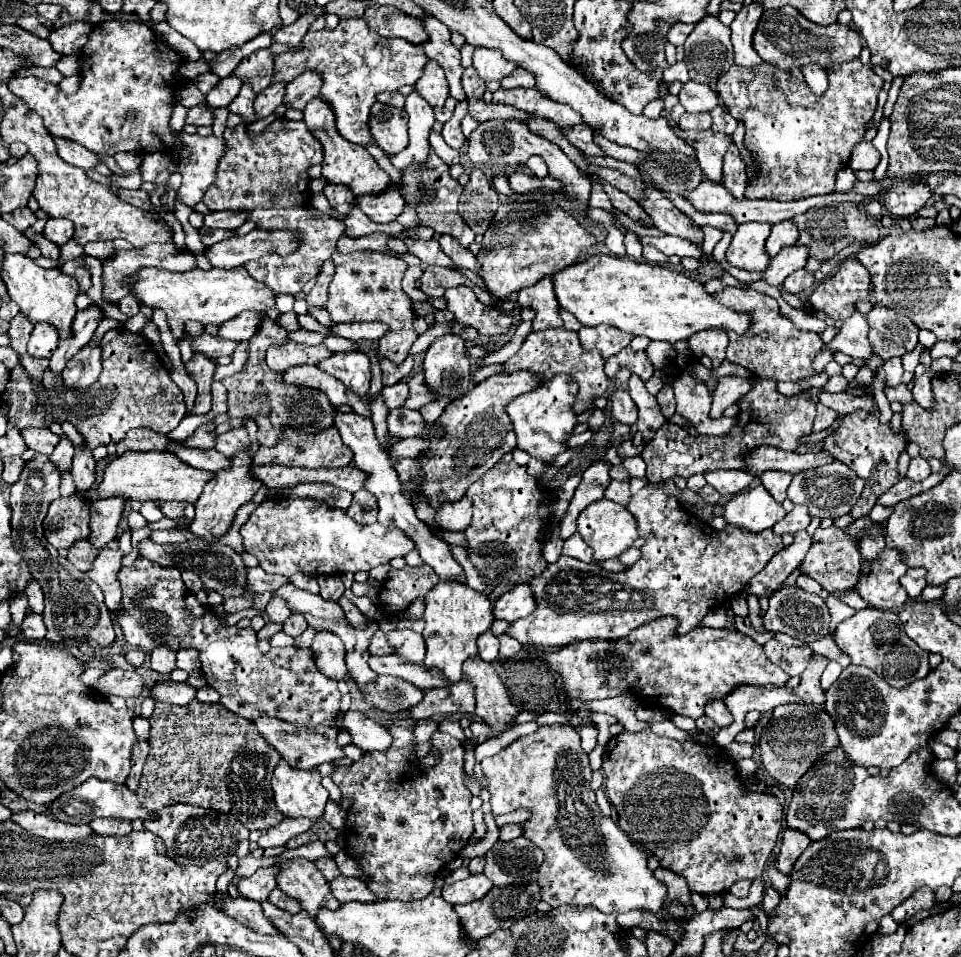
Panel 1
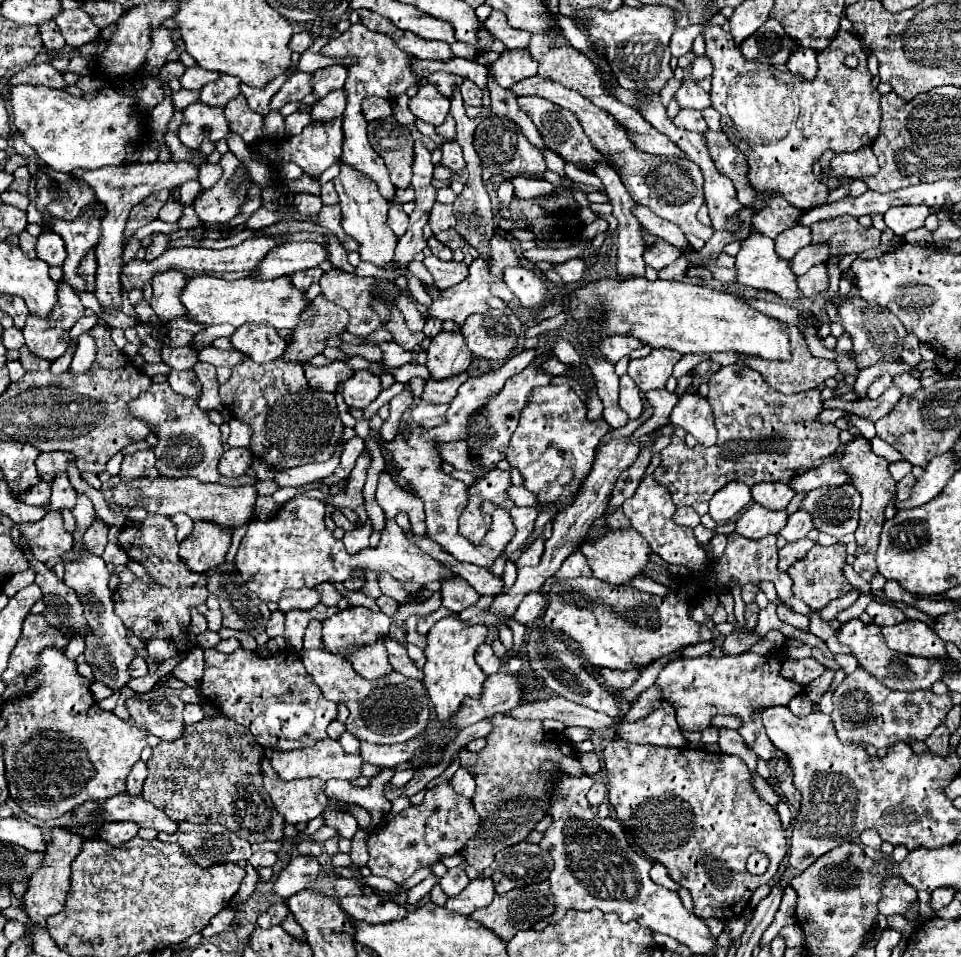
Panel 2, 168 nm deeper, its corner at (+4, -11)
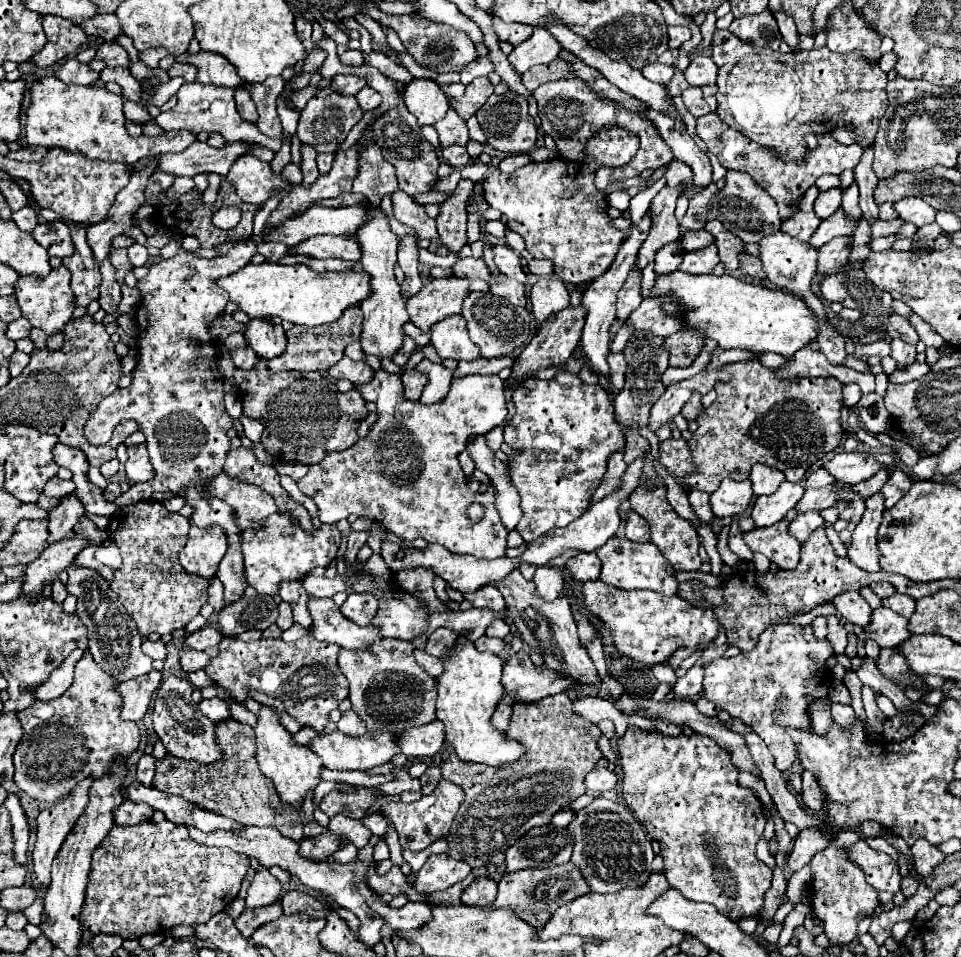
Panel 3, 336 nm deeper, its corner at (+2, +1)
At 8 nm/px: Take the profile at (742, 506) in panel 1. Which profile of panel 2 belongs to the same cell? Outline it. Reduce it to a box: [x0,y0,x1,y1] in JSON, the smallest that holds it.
[736,504,788,540]

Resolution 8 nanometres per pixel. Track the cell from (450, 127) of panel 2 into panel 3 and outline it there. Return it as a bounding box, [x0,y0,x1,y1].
[434,108,468,146]

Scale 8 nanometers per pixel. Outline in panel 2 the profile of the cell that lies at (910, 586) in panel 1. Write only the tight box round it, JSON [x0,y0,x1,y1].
[882,582,916,604]

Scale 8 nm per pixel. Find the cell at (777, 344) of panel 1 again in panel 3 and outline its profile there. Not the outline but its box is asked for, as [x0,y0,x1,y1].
[774,346,874,394]

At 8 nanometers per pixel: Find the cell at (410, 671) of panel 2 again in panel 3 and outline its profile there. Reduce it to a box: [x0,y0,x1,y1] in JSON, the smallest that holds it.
[412,648,442,676]

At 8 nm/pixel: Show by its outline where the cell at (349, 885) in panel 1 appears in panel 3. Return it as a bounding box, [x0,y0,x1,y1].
[366,896,430,930]

